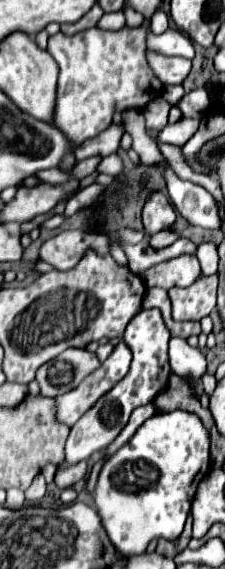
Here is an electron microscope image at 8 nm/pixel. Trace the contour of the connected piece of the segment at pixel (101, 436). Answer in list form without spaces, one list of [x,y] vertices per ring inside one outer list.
[[[142,309],[138,315],[132,317],[132,321],[126,327],[124,341],[132,351],[132,365],[126,377],[116,383],[108,393],[104,393],[72,427],[70,435],[64,445],[64,465],[74,465],[78,461],[90,459],[92,453],[98,453],[106,445],[110,445],[120,429],[128,423],[130,413],[140,407],[154,401],[154,397],[166,387],[166,375],[170,375],[170,363],[168,363],[168,339],[170,333],[162,321],[162,315],[158,309]]]

